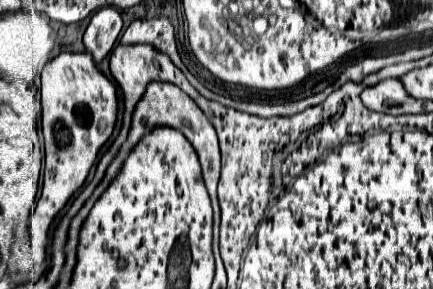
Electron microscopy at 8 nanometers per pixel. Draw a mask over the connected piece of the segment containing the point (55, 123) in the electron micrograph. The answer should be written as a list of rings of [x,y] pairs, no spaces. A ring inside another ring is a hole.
[[[60,53],[42,69],[42,135],[46,151],[44,187],[30,215],[28,241],[32,249],[32,261],[36,265],[46,259],[48,227],[58,211],[66,205],[72,193],[84,183],[98,149],[112,135],[118,99],[114,81],[106,79],[94,65],[90,53]]]

